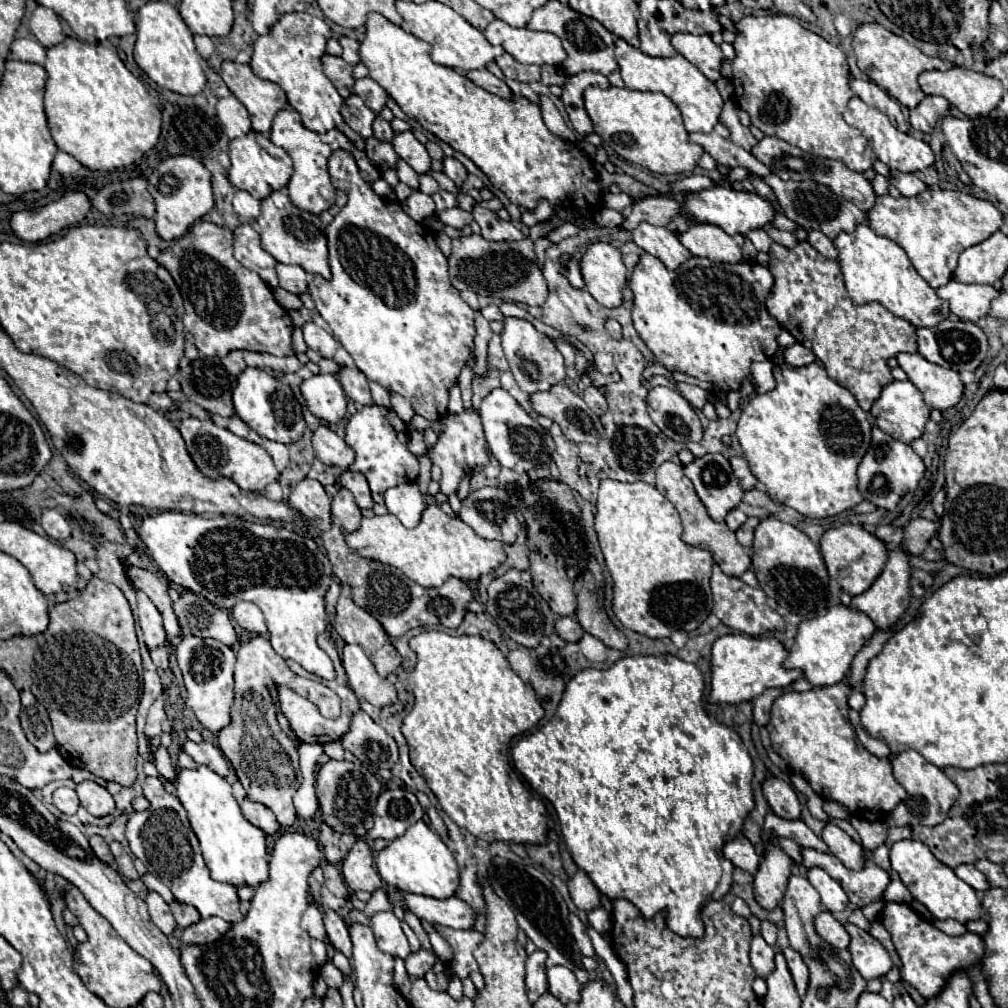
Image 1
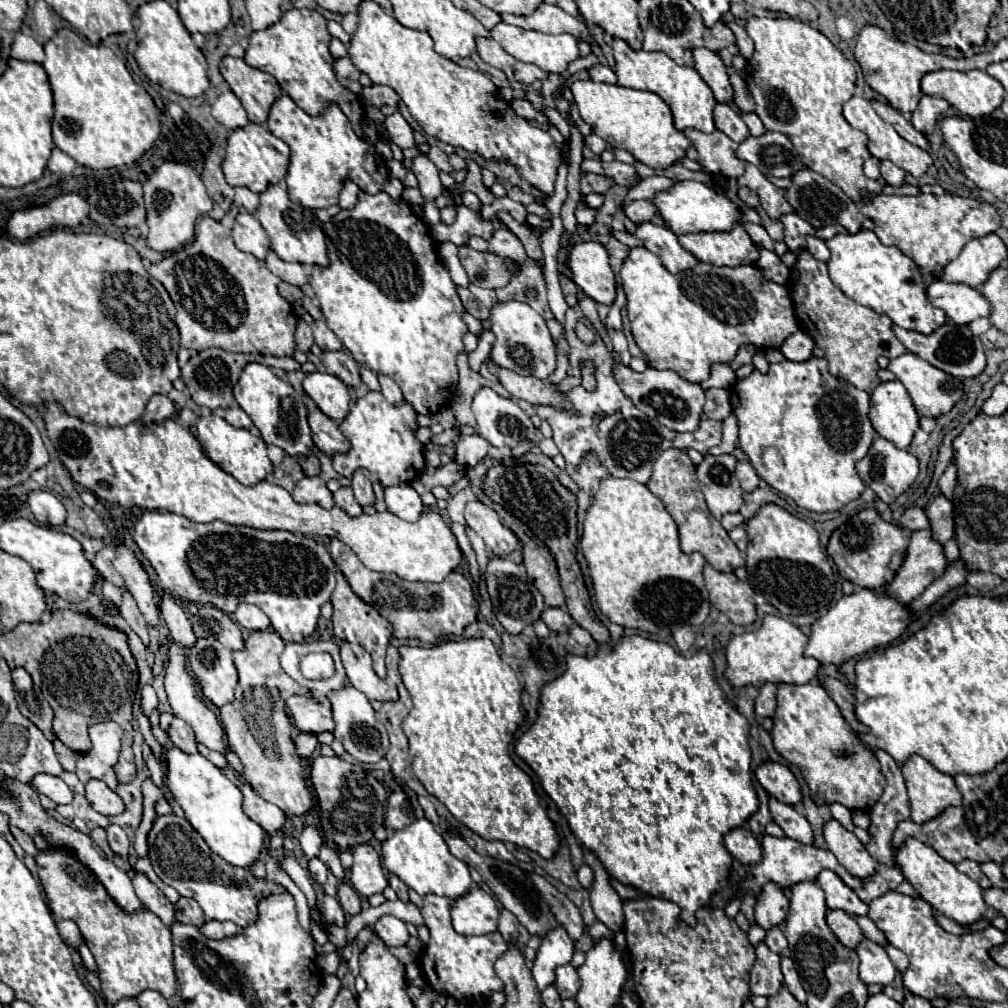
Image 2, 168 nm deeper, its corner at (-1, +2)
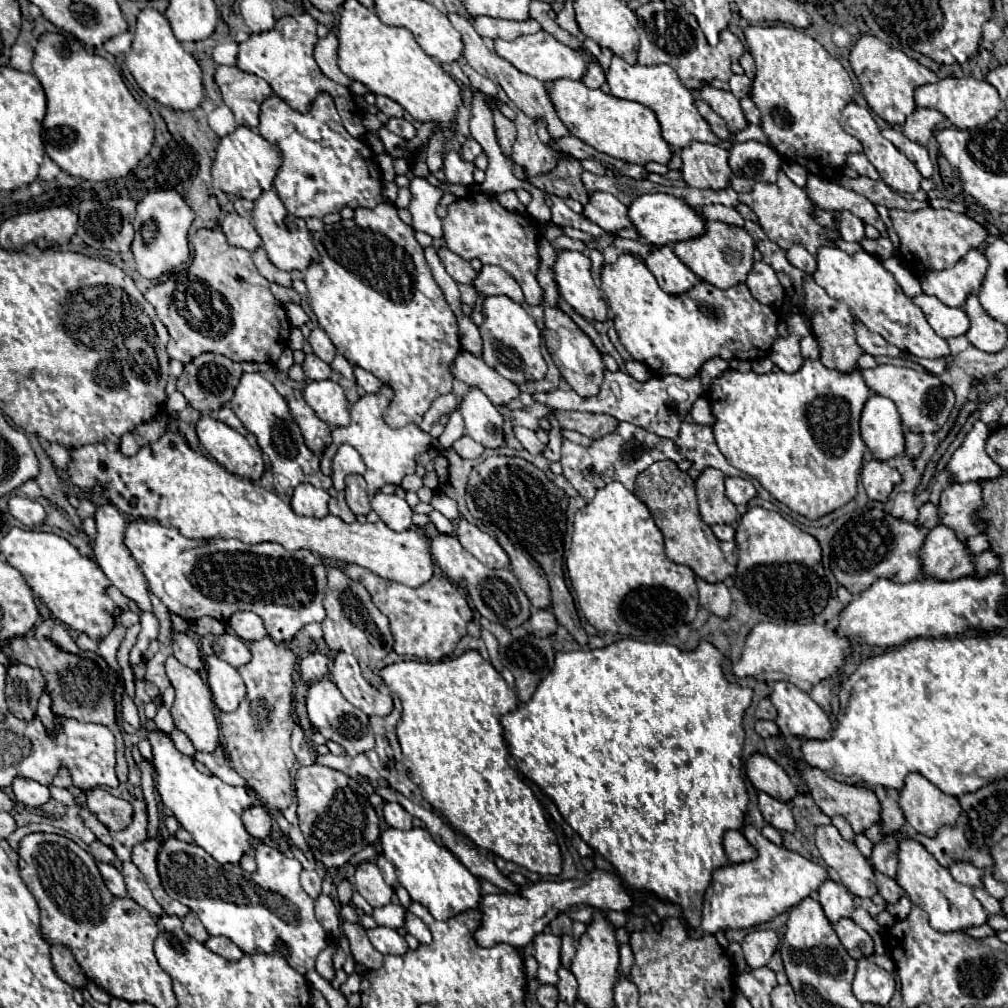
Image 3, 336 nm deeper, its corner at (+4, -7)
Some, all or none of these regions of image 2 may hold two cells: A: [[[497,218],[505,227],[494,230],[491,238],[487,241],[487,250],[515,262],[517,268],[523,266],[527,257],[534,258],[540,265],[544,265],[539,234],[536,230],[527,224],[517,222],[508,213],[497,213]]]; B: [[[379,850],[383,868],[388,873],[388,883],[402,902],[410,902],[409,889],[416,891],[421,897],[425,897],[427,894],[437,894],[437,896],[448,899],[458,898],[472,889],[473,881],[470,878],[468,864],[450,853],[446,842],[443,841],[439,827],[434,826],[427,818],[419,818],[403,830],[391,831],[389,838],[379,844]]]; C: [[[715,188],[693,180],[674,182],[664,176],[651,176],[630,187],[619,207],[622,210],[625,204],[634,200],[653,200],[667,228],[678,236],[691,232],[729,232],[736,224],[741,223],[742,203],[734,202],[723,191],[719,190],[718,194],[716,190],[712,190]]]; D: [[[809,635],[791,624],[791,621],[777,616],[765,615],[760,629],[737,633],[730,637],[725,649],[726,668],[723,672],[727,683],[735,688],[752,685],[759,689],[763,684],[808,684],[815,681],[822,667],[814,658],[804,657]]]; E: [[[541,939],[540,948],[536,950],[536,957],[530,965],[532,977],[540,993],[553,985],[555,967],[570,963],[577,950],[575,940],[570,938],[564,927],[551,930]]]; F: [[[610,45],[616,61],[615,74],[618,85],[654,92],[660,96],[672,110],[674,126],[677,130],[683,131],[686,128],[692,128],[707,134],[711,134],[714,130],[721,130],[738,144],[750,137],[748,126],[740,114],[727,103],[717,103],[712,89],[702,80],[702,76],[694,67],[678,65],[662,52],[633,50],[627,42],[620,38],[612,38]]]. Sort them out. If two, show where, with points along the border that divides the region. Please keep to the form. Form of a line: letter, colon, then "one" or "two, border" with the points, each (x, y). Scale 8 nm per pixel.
A: two, border (505, 227), (521, 242), (527, 256)
B: two, border (388, 875), (395, 875), (408, 889)
C: two, border (675, 182), (665, 190), (660, 190), (653, 199)
D: one
E: one
F: two, border (716, 102), (712, 111), (712, 117), (717, 129)

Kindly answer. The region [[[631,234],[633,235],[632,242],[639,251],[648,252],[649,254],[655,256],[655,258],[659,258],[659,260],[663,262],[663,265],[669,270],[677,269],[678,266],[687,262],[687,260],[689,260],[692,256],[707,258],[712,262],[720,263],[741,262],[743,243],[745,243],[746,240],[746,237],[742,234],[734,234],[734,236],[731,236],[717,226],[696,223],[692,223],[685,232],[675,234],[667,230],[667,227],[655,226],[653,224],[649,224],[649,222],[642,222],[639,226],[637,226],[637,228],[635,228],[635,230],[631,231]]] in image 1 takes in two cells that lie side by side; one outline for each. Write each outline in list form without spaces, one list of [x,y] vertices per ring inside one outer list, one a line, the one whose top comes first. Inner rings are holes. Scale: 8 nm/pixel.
[[[642,222],[635,230],[631,231],[631,234],[633,235],[632,242],[639,251],[648,252],[655,256],[655,258],[659,258],[659,260],[663,262],[663,265],[669,270],[677,269],[678,266],[681,266],[681,264],[684,264],[692,257],[691,252],[679,241],[678,235],[667,230],[667,227]]]
[[[692,223],[685,232],[677,235],[692,256],[720,263],[742,261],[742,248],[746,240],[742,234],[731,236],[717,226]]]

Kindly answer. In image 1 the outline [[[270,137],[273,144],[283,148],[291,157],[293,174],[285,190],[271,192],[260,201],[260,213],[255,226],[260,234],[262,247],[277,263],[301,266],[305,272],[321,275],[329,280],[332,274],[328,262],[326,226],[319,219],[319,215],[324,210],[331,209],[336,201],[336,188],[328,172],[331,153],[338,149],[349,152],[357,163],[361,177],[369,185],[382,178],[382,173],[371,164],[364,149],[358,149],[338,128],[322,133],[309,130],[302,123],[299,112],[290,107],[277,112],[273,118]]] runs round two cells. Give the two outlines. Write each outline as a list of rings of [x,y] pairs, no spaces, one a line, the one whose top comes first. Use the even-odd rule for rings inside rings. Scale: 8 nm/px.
[[[287,107],[285,110],[277,112],[271,127],[271,142],[280,146],[291,157],[293,174],[287,183],[286,191],[293,204],[301,210],[320,215],[324,210],[331,209],[336,201],[336,188],[334,188],[328,172],[328,161],[331,153],[338,149],[346,150],[353,156],[357,163],[361,177],[373,184],[382,178],[382,173],[376,166],[371,164],[364,149],[358,149],[354,142],[347,139],[347,136],[340,132],[338,128],[333,128],[328,132],[315,132],[305,128],[301,121],[301,116],[297,110]]]
[[[282,189],[271,192],[267,198],[260,201],[260,213],[255,226],[263,249],[269,252],[277,263],[301,266],[305,272],[321,275],[325,280],[329,280],[332,274],[328,262],[326,226],[319,218],[319,215],[297,208],[287,191]]]

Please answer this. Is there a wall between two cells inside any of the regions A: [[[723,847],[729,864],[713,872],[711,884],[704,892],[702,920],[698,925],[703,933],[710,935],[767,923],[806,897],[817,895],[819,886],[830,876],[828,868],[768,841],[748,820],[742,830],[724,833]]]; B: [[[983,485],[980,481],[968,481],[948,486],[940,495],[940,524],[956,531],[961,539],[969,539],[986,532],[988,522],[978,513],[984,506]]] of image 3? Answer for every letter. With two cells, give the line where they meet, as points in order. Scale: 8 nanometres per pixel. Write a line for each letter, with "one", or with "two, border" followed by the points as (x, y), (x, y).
A: two, border (742, 830), (742, 834), (756, 850), (756, 856), (746, 861), (729, 863)
B: one

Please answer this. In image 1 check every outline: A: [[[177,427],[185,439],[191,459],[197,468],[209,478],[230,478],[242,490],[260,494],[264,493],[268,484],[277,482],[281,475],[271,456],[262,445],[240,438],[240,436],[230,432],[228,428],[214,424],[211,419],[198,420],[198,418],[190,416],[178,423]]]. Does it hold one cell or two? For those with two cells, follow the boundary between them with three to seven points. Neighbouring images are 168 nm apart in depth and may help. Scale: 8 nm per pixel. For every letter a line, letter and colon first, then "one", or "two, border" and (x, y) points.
A: one

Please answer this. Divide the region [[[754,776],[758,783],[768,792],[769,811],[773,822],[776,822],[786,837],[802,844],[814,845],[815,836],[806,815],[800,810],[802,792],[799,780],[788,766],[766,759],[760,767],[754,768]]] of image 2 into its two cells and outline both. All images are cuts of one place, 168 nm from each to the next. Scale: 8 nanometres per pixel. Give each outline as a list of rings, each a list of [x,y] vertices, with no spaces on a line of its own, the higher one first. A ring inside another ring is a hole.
[[[766,759],[760,767],[754,768],[753,772],[769,797],[774,797],[788,806],[800,808],[802,802],[800,783],[788,766]]]
[[[769,797],[769,811],[786,837],[802,844],[814,845],[815,836],[810,822],[800,808],[788,806],[774,797]]]

